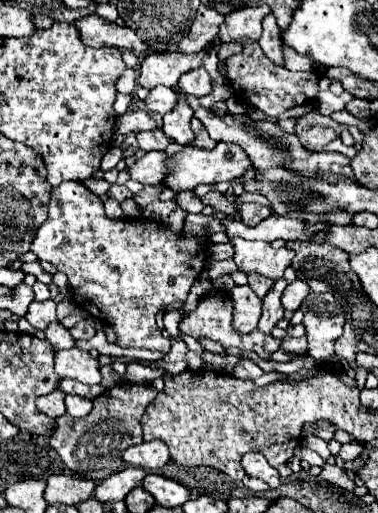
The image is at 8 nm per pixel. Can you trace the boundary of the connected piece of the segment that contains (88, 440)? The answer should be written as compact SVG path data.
M117 384L93 400L93 410L85 418L73 418L69 414L55 418L49 446L61 456L69 470L95 482L105 480L109 474L121 470L123 450L131 444L143 442L141 416L155 396L157 390L151 384Z

